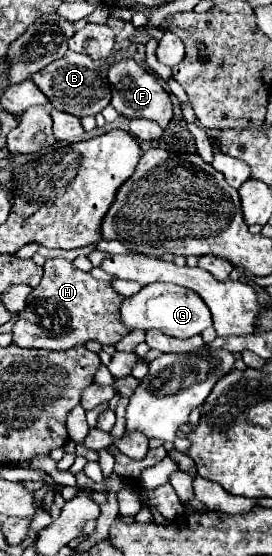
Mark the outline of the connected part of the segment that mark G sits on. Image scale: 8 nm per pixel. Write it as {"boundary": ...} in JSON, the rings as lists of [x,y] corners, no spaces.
{"boundary":[[[155,283],[155,285],[143,287],[139,293],[131,295],[131,297],[123,299],[121,323],[127,329],[143,329],[143,331],[157,329],[171,337],[187,339],[187,337],[199,335],[201,331],[211,327],[213,319],[211,319],[207,305],[203,303],[203,299],[197,293],[189,291],[187,287],[179,287],[175,283]]]}

